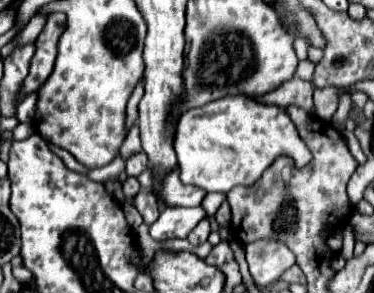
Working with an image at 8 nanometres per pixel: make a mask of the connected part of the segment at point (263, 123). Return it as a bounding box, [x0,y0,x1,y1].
[174,96,310,194]

